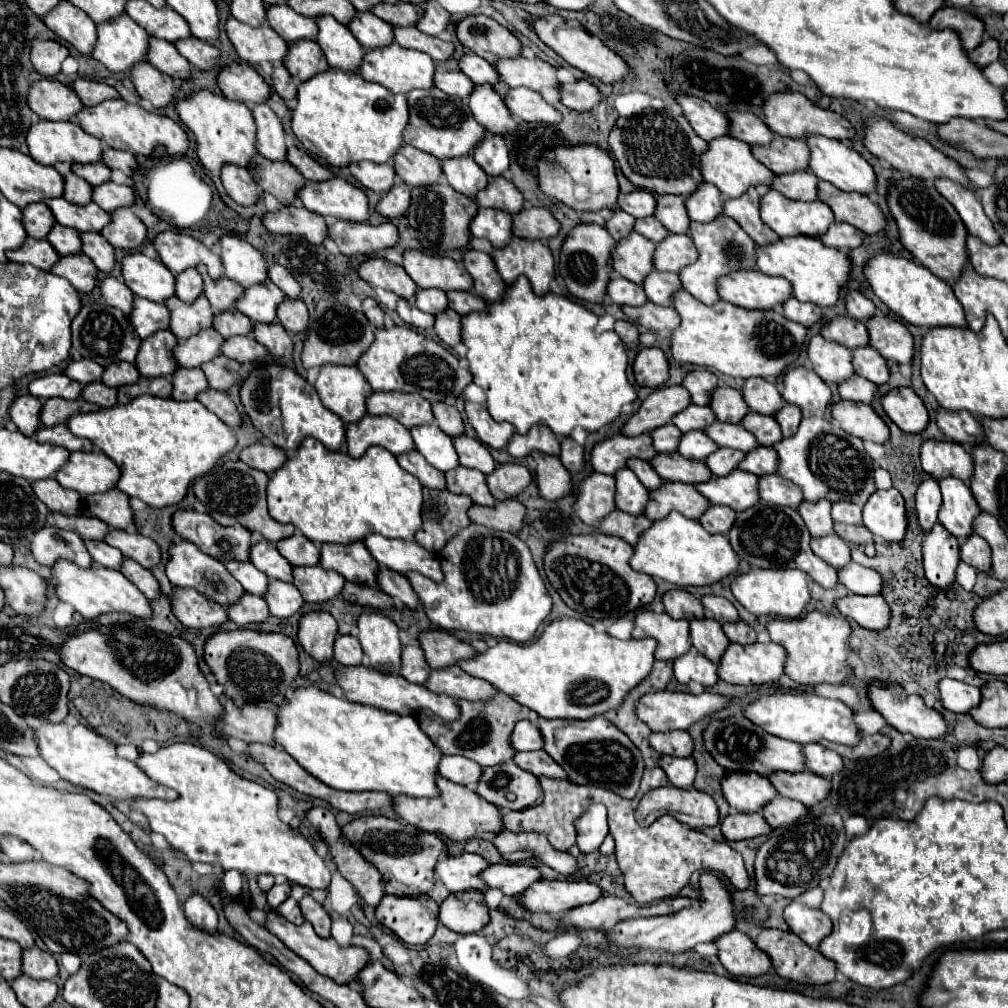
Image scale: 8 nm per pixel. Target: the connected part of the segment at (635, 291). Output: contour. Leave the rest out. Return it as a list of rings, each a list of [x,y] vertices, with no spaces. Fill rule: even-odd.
[[[613,275],[609,285],[607,285],[607,295],[611,297],[611,301],[615,301],[617,305],[643,305],[647,301],[645,291],[641,285],[629,283],[629,279],[621,277],[621,275]]]

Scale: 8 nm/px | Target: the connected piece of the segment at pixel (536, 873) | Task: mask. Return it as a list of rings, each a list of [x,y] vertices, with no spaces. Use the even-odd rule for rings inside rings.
[[[501,863],[489,865],[481,873],[481,879],[489,887],[501,889],[505,895],[521,895],[533,881],[541,879],[541,871],[525,863]]]

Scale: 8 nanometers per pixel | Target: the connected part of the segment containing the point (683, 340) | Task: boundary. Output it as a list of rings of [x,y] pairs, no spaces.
[[[677,291],[671,299],[673,309],[679,313],[681,323],[677,329],[671,333],[671,355],[677,363],[691,363],[691,365],[701,365],[707,369],[715,369],[723,375],[731,377],[777,377],[781,371],[797,359],[799,347],[805,343],[805,327],[789,321],[783,317],[781,311],[769,309],[769,311],[749,311],[737,305],[731,305],[723,299],[719,299],[713,305],[705,305],[697,299],[693,299],[687,291]]]

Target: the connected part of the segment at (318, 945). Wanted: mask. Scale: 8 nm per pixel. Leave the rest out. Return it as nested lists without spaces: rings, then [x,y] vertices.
[[[269,913],[267,921],[265,921],[265,929],[269,929],[275,937],[279,937],[291,951],[295,951],[299,957],[303,957],[311,967],[315,967],[321,975],[331,977],[335,983],[341,985],[357,985],[359,983],[359,971],[371,961],[369,951],[363,947],[341,947],[333,937],[319,937],[313,929],[311,923],[303,923],[303,925],[293,925],[289,921],[285,921],[279,913]]]

